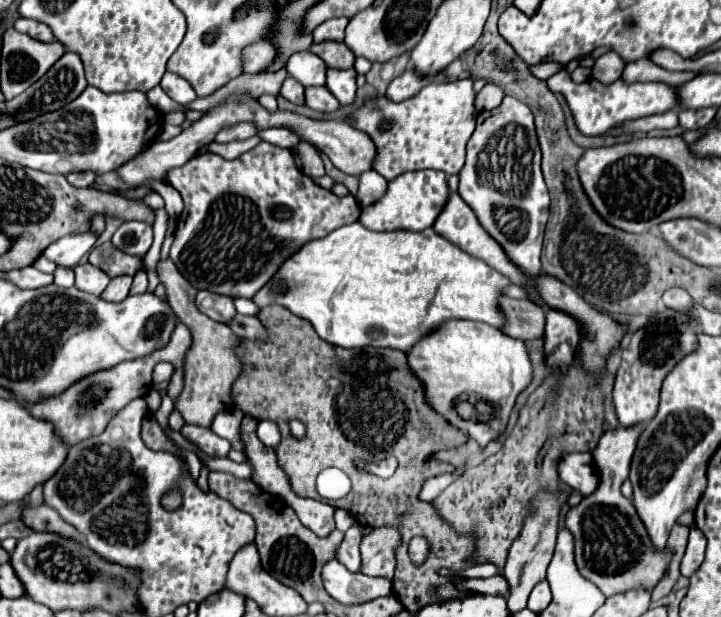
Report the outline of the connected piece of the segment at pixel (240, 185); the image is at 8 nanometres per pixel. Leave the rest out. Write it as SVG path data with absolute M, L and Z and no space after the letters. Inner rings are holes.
M259 143L255 149L231 161L217 153L195 155L183 167L171 169L167 181L185 201L185 211L179 217L175 241L169 253L171 261L195 289L207 289L227 297L253 297L257 289L263 289L263 285L271 281L271 275L277 273L279 265L297 253L299 247L307 241L327 237L327 233L343 225L355 223L361 206L376 202L387 191L387 179L371 170L360 176L356 197L337 197L333 191L319 187L311 177L297 169L291 149L275 147L271 143Z

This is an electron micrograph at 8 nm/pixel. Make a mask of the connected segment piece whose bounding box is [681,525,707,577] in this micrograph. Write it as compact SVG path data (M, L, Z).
M693 525L691 527L691 533L689 533L689 545L687 545L687 551L685 551L685 557L681 561L681 575L685 577L691 577L699 565L703 563L703 557L705 557L705 535Z

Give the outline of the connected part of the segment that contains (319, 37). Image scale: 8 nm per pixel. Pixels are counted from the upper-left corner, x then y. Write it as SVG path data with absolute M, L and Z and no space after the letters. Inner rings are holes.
M335 17L331 21L325 21L323 25L319 25L313 31L313 41L343 41L345 37L345 27L347 27L349 19L347 17Z

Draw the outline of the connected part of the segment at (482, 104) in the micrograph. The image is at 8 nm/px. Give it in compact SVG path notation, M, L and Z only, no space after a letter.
M485 85L477 97L475 97L475 107L479 111L485 111L485 109L495 109L503 99L503 93L497 89L497 85Z

